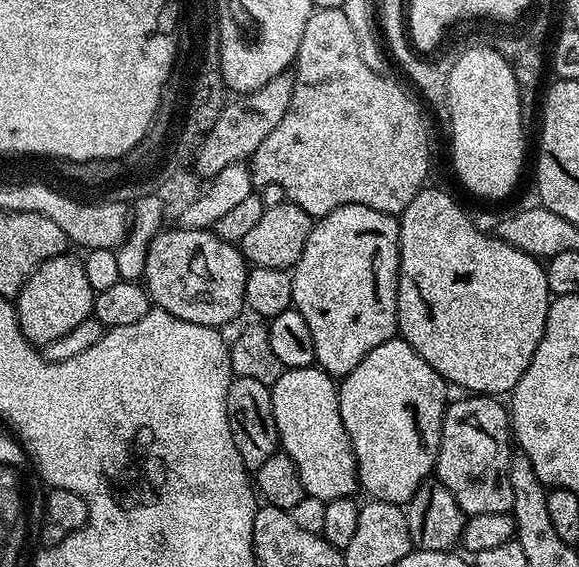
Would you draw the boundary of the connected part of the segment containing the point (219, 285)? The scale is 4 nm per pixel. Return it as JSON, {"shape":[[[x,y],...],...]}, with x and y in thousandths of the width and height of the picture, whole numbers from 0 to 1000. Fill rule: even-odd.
{"shape":[[[314,397],[304,399],[304,407],[283,404],[275,409],[271,418],[264,418],[264,425],[257,432],[257,443],[250,453],[250,481],[247,483],[245,497],[254,508],[256,520],[261,522],[263,536],[273,547],[285,552],[299,552],[299,559],[313,559],[313,566],[333,566],[333,573],[354,573],[356,577],[368,577],[373,580],[390,578],[390,570],[399,570],[413,556],[413,547],[421,547],[427,526],[423,524],[423,496],[427,494],[427,481],[430,466],[420,453],[418,441],[404,429],[390,429],[385,422],[377,422],[371,416],[370,406],[364,404],[339,404],[335,400],[320,400]]]}

